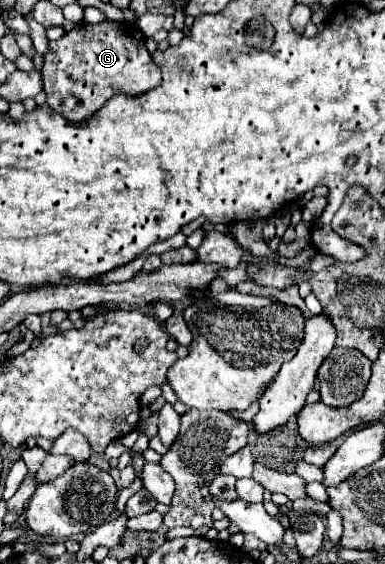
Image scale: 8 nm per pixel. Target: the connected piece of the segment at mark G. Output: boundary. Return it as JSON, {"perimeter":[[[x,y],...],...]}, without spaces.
{"perimeter":[[[108,20],[100,24],[76,24],[60,40],[48,42],[50,50],[42,56],[44,58],[42,82],[44,82],[44,92],[48,96],[50,108],[62,114],[68,122],[84,122],[96,110],[100,110],[102,104],[114,94],[138,96],[138,94],[144,94],[160,86],[162,82],[160,68],[154,64],[152,56],[148,54],[144,40],[146,40],[144,34],[138,30],[134,22],[110,22]]]}

